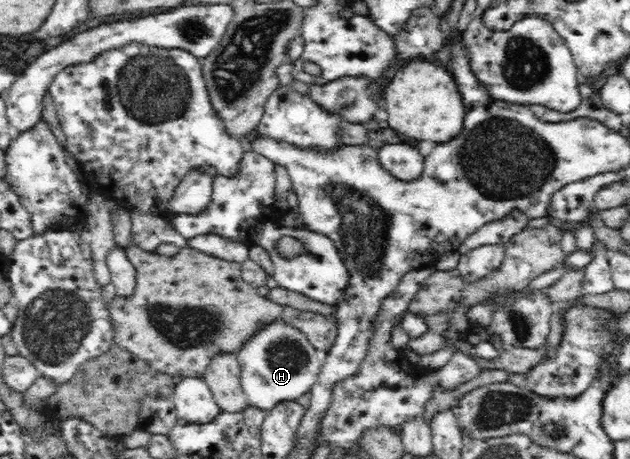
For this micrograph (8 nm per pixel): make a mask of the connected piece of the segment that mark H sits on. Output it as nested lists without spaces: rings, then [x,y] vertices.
[[[285,319],[264,321],[236,351],[241,367],[241,384],[249,406],[271,410],[282,402],[296,401],[311,391],[320,375],[324,353],[310,343],[309,337]]]

